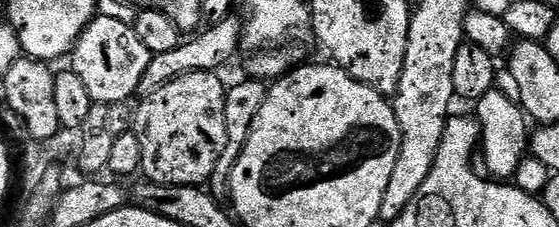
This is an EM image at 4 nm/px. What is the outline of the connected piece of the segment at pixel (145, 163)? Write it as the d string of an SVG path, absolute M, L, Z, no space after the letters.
M217 71L190 72L160 86L156 91L141 97L142 105L134 116L132 130L140 138L142 155L141 175L152 184L179 184L202 186L216 170L220 154L226 148L228 126L224 126L224 98L227 85Z

